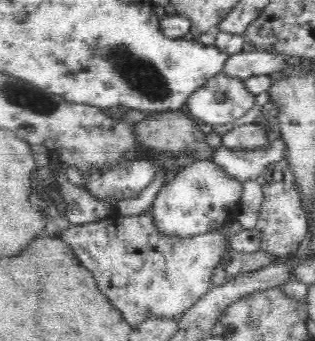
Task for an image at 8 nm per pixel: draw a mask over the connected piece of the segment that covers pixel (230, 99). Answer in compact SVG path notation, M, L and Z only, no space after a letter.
M222 73L212 77L203 87L190 94L186 107L190 117L210 126L224 126L246 115L255 105L255 95L244 86L244 81Z

